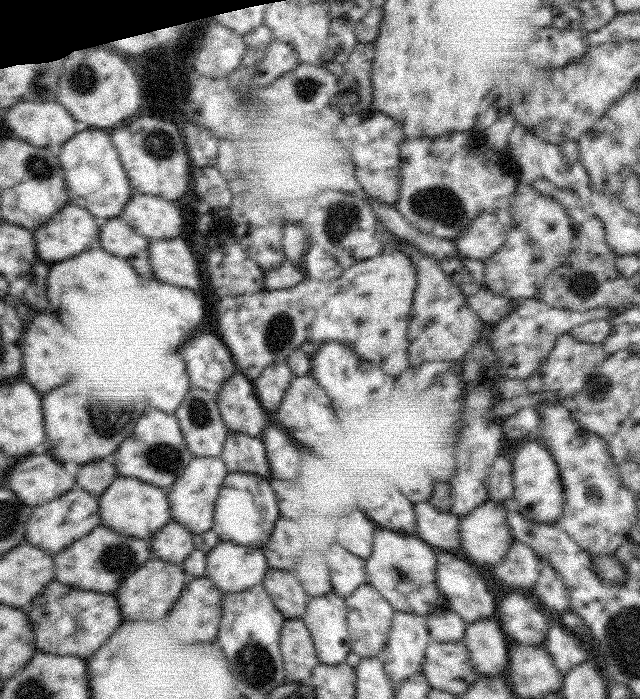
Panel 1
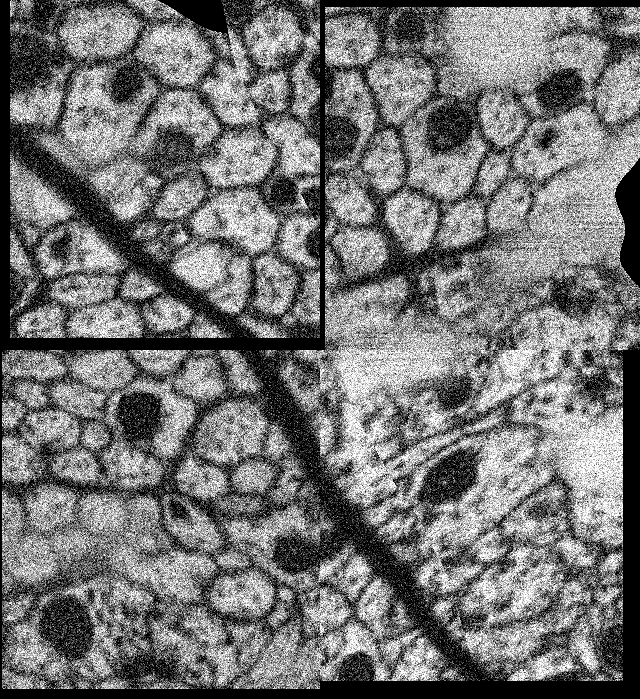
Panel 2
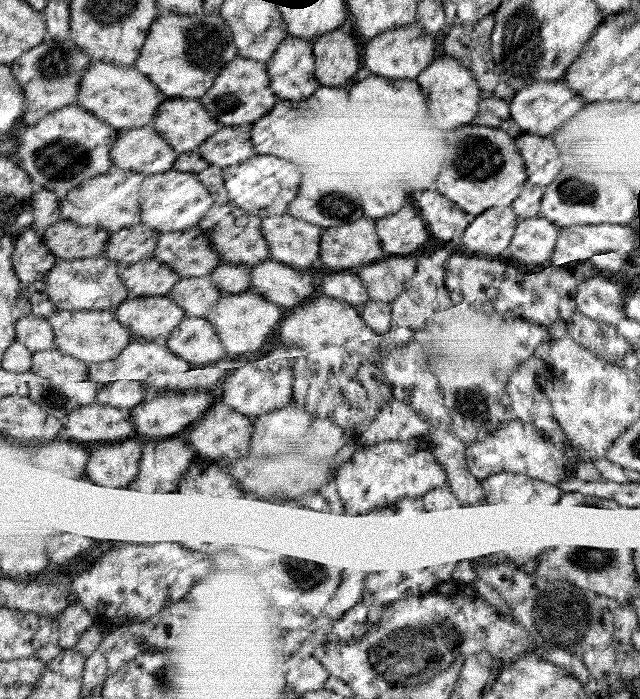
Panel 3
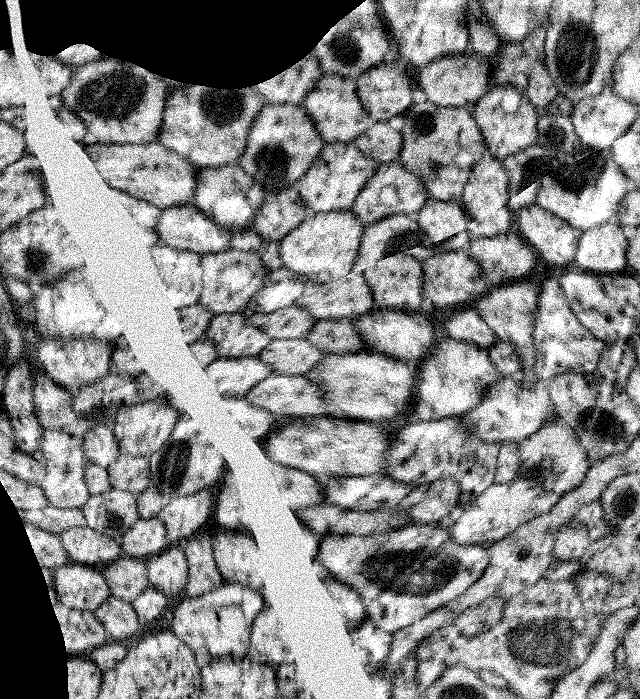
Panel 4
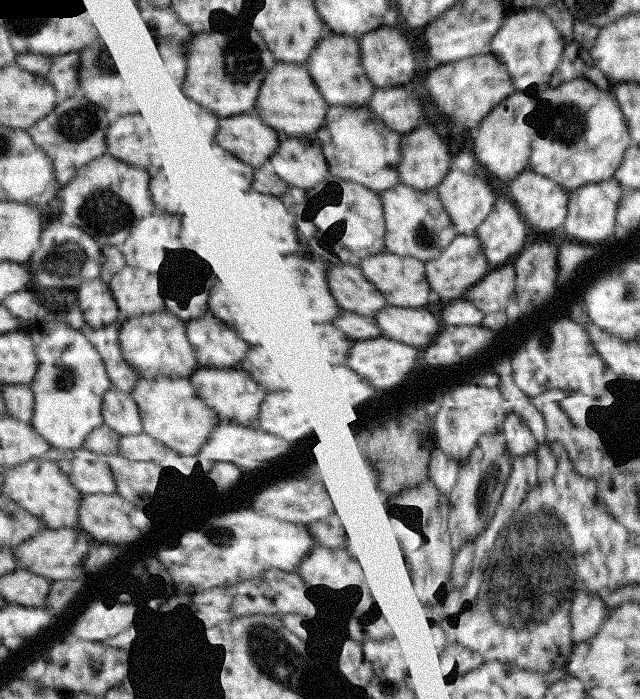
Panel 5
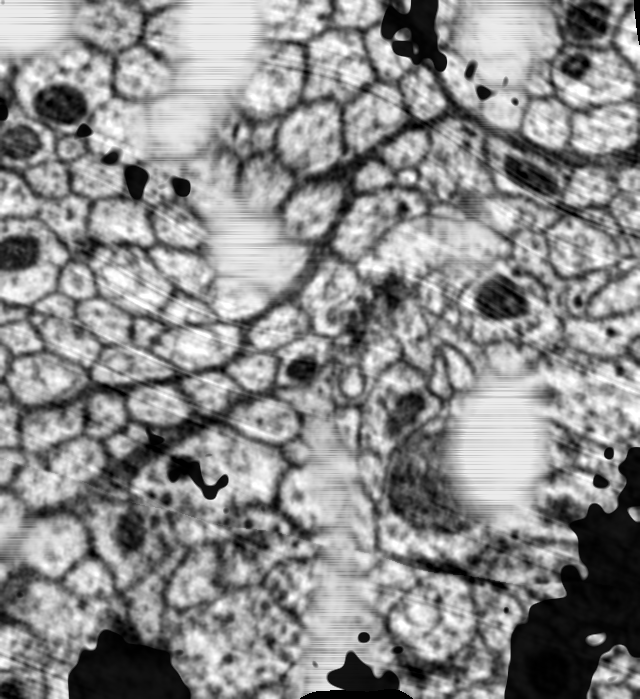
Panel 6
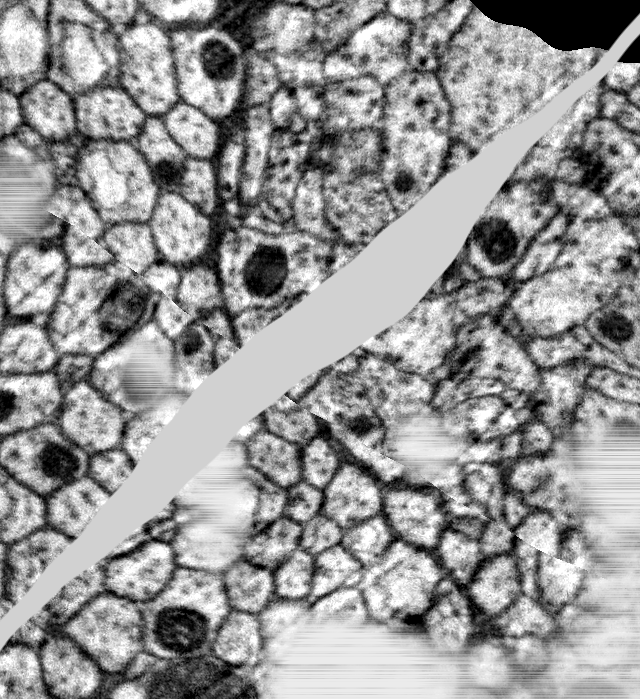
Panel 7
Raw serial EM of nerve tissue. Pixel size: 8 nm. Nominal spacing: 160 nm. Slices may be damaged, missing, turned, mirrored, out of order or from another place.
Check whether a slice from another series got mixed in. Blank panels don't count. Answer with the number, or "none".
none

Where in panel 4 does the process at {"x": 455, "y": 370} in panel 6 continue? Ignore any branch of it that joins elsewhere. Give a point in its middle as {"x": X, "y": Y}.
{"x": 499, "y": 511}

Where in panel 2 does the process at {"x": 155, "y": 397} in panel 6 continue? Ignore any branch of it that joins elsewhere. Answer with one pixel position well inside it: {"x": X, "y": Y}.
{"x": 108, "y": 515}

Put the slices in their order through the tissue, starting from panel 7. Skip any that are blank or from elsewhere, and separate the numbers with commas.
7, 1, 2, 4, 3, 5, 6

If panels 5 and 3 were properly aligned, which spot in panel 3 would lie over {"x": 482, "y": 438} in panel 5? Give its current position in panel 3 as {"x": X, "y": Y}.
{"x": 385, "y": 487}

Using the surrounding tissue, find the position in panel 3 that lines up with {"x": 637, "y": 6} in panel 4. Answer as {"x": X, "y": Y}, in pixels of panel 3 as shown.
{"x": 582, "y": 12}

